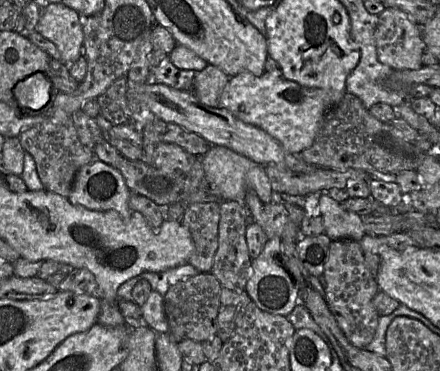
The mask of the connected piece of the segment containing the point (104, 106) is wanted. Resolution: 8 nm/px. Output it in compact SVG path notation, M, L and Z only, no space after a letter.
M117 78L106 91L96 98L100 114L112 125L123 125L130 122L130 110L127 103L128 79Z

